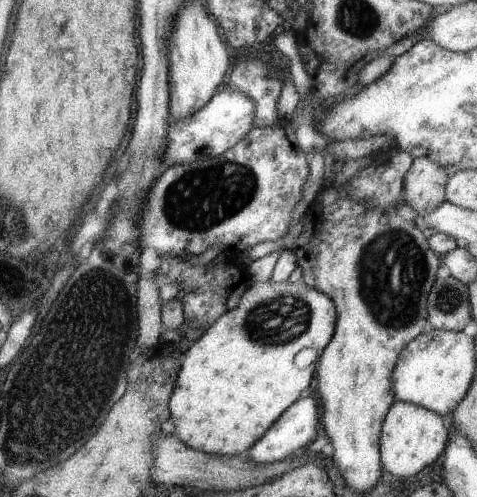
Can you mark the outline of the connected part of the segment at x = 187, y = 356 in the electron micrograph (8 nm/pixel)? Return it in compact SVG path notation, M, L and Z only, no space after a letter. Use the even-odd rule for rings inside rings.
M270 279L267 282L253 282L246 292L241 297L241 300L236 308L225 312L218 320L215 320L211 325L205 327L203 335L195 340L194 344L181 356L181 365L177 374L175 387L172 396L169 398L169 409L171 412L172 422L175 424L174 435L176 435L184 444L196 450L215 454L236 456L246 454L264 433L278 420L279 416L291 405L296 402L300 396L307 392L308 387L312 384L314 371L317 369L317 362L322 354L322 351L328 346L335 329L337 319L337 310L329 296L323 292L318 292L315 288L310 288L303 280L295 283L284 281L274 282ZM302 350L312 350L314 352L314 360L306 366L299 368L294 363L294 356Z

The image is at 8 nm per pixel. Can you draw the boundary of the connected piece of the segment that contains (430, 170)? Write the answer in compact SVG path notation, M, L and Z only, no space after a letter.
M416 157L404 175L403 200L418 213L430 212L446 201L447 180L444 167L428 157Z

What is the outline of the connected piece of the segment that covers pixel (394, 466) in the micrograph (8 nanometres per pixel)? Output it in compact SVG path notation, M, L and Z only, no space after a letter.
M395 400L386 413L381 428L379 453L383 470L400 480L418 474L445 451L450 434L442 415L417 404Z

